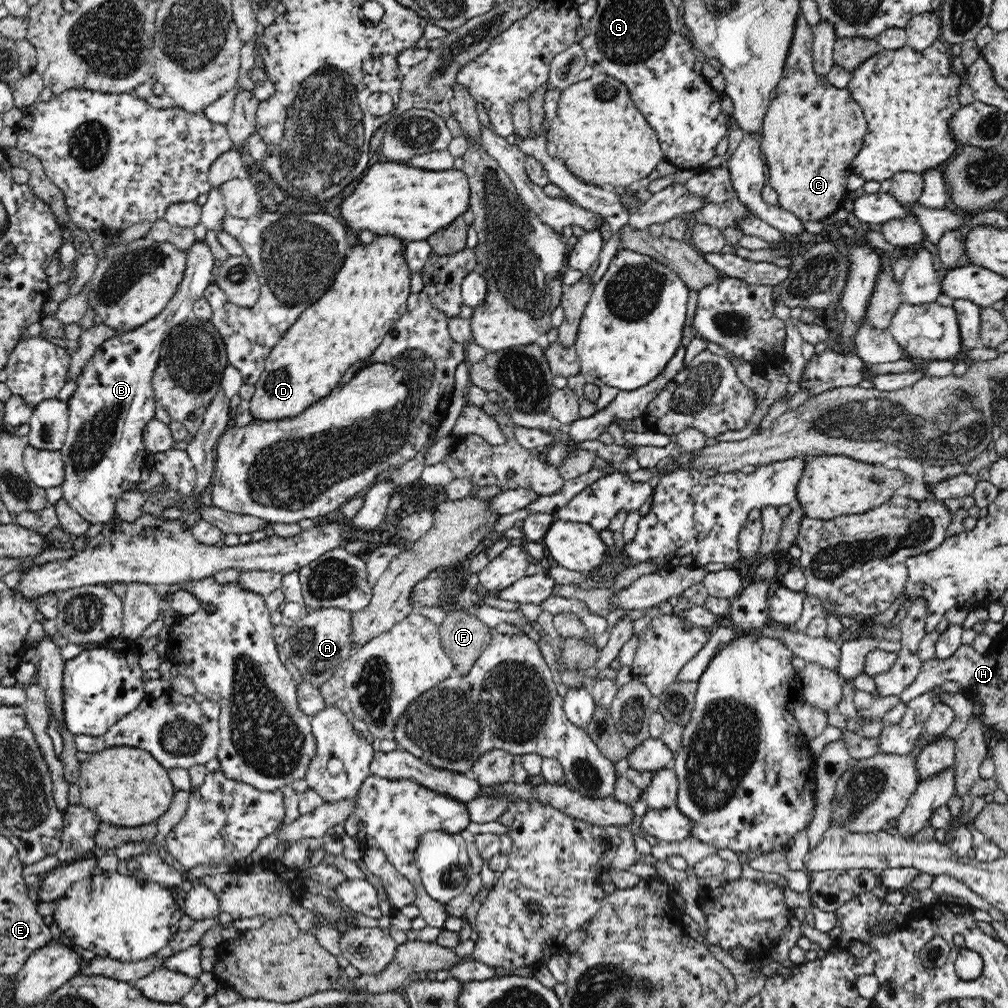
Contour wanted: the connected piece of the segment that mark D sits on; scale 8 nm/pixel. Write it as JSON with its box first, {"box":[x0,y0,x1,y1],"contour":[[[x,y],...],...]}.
{"box":[250,235,410,421],"contour":[[[392,235],[377,236],[371,244],[358,243],[351,248],[334,284],[322,298],[309,306],[271,350],[250,400],[253,420],[275,421],[294,418],[314,403],[326,398],[343,374],[356,362],[369,358],[390,327],[406,312],[410,291],[410,269],[404,261],[404,241]]]}

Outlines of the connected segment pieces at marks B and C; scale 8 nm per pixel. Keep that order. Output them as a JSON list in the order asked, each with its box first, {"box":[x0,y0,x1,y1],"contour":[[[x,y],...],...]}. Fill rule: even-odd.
[{"box":[59,239,216,525],"contour":[[[196,239],[192,242],[192,246],[187,250],[186,256],[186,268],[183,274],[182,282],[179,284],[178,290],[174,293],[170,302],[162,309],[162,312],[158,316],[150,319],[146,324],[142,324],[134,330],[122,333],[114,338],[109,338],[106,342],[103,342],[98,350],[93,354],[92,359],[87,363],[87,366],[83,368],[83,371],[77,377],[77,390],[73,393],[73,396],[67,400],[69,404],[69,427],[67,430],[67,435],[63,444],[63,447],[59,450],[62,453],[62,458],[64,461],[65,476],[64,482],[62,482],[62,494],[63,499],[74,509],[78,514],[88,521],[90,525],[93,524],[103,524],[105,525],[108,521],[112,520],[115,515],[115,504],[116,501],[124,494],[126,491],[131,490],[131,487],[138,484],[140,480],[140,475],[142,470],[147,467],[146,458],[144,457],[144,452],[146,450],[145,443],[143,442],[143,432],[146,423],[149,420],[154,419],[154,410],[156,410],[156,401],[154,400],[154,391],[151,386],[151,380],[154,376],[154,369],[158,366],[159,355],[164,344],[164,341],[168,338],[170,331],[174,330],[178,325],[181,325],[185,320],[192,318],[193,306],[196,304],[198,299],[203,297],[206,287],[210,285],[212,275],[212,268],[216,265],[216,259],[208,247],[205,239]]]},{"box":[760,10,868,221],"contour":[[[798,10],[783,76],[763,119],[760,144],[761,155],[767,165],[767,184],[777,192],[779,206],[794,214],[799,221],[820,221],[833,216],[841,208],[847,193],[846,178],[853,173],[853,159],[862,149],[868,132],[864,111],[852,99],[850,89],[836,88],[827,77],[818,77],[813,65],[812,47],[813,27],[806,21],[804,13]]]}]

